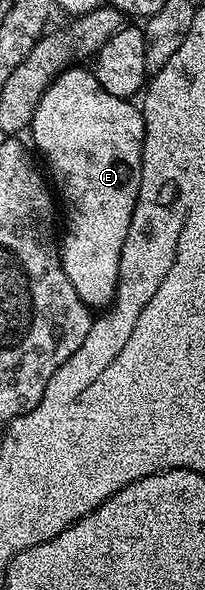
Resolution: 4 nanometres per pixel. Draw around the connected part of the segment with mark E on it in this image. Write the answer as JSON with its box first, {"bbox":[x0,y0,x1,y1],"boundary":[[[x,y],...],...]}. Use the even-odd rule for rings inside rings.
{"bbox":[30,66,144,310],"boundary":[[[73,66],[57,76],[44,94],[41,101],[38,102],[37,112],[33,116],[32,125],[30,127],[30,135],[36,143],[35,151],[44,155],[44,160],[48,163],[50,171],[56,175],[56,180],[61,184],[60,196],[64,199],[64,208],[62,216],[68,221],[62,224],[62,243],[59,245],[61,266],[64,268],[66,276],[74,286],[74,290],[78,290],[78,296],[82,298],[84,304],[93,310],[104,310],[111,305],[116,299],[116,284],[120,276],[120,259],[122,258],[122,246],[126,242],[126,234],[130,230],[130,222],[134,218],[134,206],[138,202],[138,190],[142,182],[142,150],[144,149],[144,114],[139,107],[132,105],[131,99],[123,96],[115,96],[114,94],[106,94],[106,90],[102,90],[102,86],[98,82],[95,71],[84,69],[84,66]]]}

